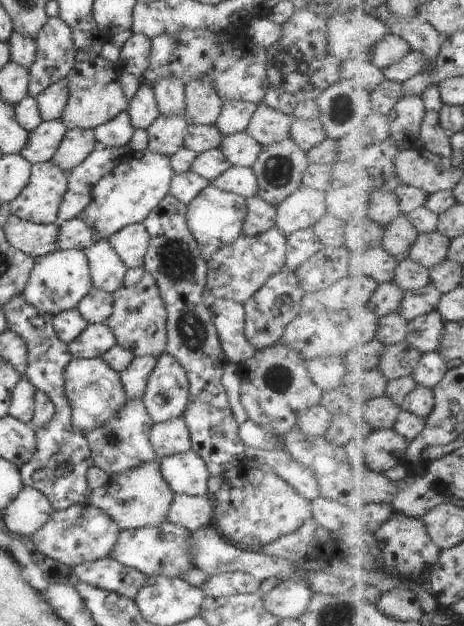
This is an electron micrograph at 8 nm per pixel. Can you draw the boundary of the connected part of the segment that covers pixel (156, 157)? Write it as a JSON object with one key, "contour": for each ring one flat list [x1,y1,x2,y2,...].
{"contour":[[128,152,122,156,110,173,104,174,92,186,89,204,76,218,93,229,95,241,107,240,128,224,140,224,156,208,162,198,169,194,171,179,175,175,169,157,151,152]]}

